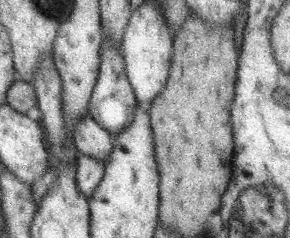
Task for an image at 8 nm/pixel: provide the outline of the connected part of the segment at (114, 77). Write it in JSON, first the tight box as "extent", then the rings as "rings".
{"extent":[88,34,137,138],"rings":[[[104,34],[103,43],[101,44],[99,75],[93,93],[91,94],[88,111],[89,115],[102,128],[110,131],[113,138],[131,125],[137,109],[137,100],[134,89],[128,80],[125,65],[126,63],[124,63],[124,58],[121,55],[121,47],[111,44],[109,38]]]}

